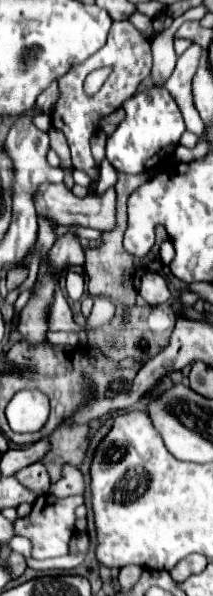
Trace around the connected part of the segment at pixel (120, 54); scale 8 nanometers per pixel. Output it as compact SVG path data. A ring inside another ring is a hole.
M120 21L120 23L112 23L112 29L108 33L108 41L100 51L96 51L84 63L74 65L68 73L64 73L58 79L58 87L60 87L60 95L58 95L58 101L56 101L58 113L56 113L56 107L54 107L52 127L60 129L66 135L66 141L68 141L70 151L72 151L74 169L84 171L90 177L92 185L94 185L94 181L98 181L98 169L96 169L96 161L94 161L92 151L90 151L90 139L98 131L100 119L108 117L118 107L122 107L122 103L130 95L136 93L140 81L150 75L150 69L152 69L150 43L144 39L144 35L140 31L136 31L136 27L130 21ZM100 67L110 67L112 73L108 75L108 79L104 81L104 85L98 93L88 95L84 91L84 79L86 79L88 73L92 73L94 69L100 69Z

